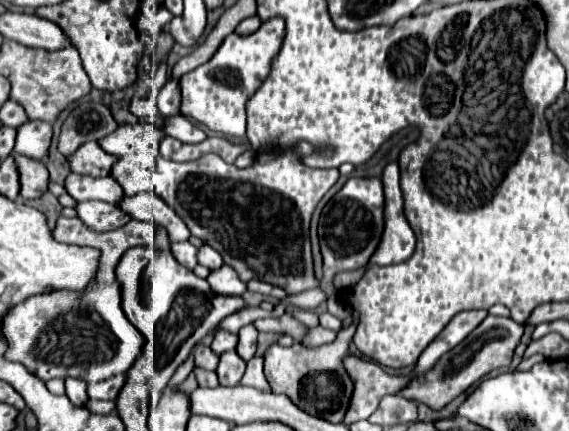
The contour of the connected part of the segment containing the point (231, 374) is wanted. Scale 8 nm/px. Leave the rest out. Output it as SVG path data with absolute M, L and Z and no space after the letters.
M228 351L220 355L220 365L216 369L220 385L236 387L244 377L244 369L246 369L246 363L236 355L236 351Z

